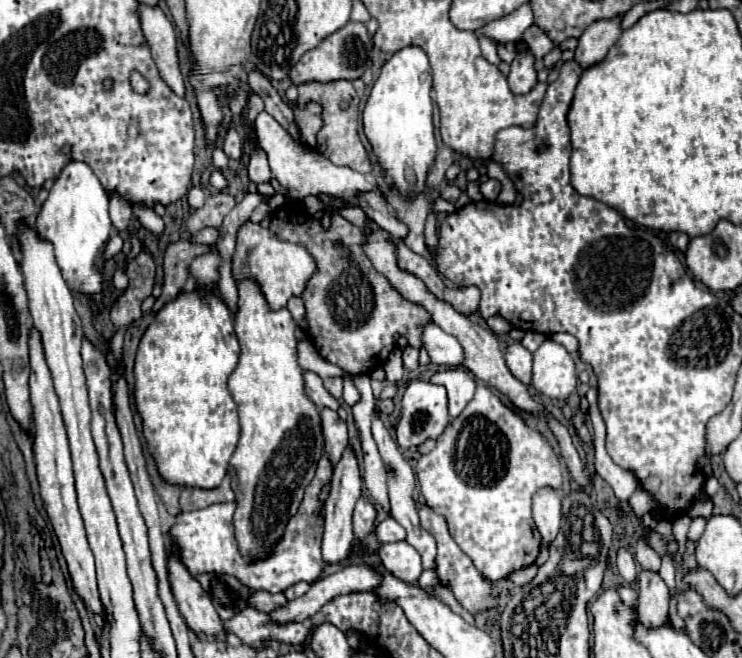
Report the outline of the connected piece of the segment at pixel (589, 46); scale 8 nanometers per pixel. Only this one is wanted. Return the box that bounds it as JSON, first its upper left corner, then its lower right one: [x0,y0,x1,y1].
[574,17,622,69]

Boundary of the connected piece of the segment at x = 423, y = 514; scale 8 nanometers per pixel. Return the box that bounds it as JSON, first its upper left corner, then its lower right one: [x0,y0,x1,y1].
[418,505,498,615]

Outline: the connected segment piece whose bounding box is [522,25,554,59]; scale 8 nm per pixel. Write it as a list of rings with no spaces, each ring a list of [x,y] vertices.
[[[530,27],[530,31],[526,31],[526,35],[522,35],[522,41],[528,45],[528,49],[532,51],[532,55],[536,59],[542,59],[546,55],[546,51],[550,51],[550,47],[554,47],[554,43],[548,39],[548,35],[538,27]]]

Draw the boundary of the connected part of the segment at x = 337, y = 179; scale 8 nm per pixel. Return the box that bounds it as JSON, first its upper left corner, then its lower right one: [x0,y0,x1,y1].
[256,111,378,207]

